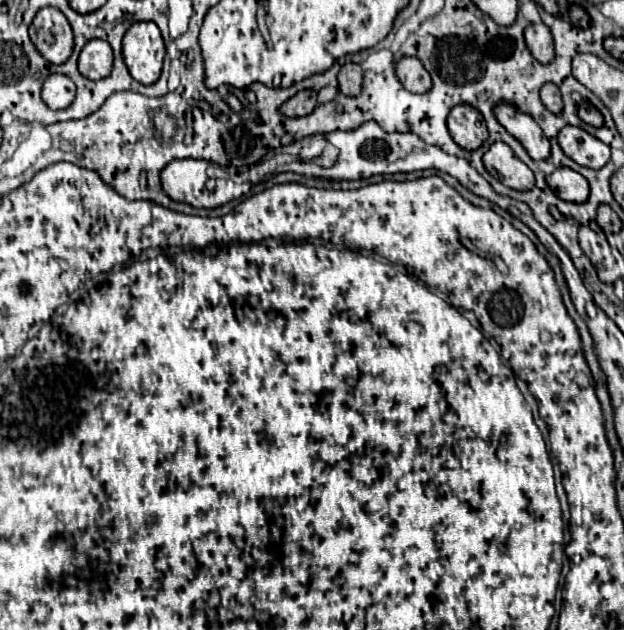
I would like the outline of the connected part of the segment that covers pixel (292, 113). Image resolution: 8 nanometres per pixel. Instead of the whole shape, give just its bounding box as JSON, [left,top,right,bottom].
[281,89,317,117]

